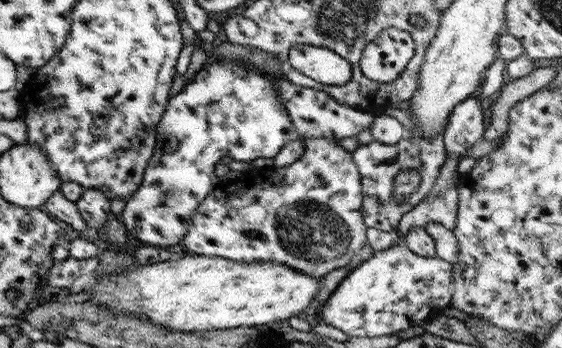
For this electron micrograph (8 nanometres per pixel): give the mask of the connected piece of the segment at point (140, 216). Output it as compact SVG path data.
M236 60L211 61L201 66L178 93L168 98L155 127L155 146L144 168L142 181L125 201L120 213L120 219L132 241L163 248L177 244L191 226L193 211L220 185L219 178L213 173L220 158L229 156L233 160L245 162L254 158L273 158L282 146L298 140L297 131L280 103L273 84L269 84L259 73L245 69Z

